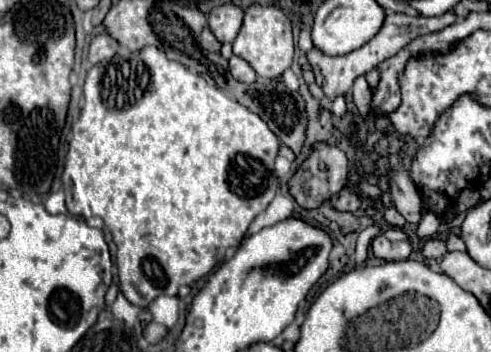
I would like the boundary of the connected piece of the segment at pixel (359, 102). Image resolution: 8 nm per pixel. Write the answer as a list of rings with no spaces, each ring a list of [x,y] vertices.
[[[365,77],[355,79],[355,83],[353,83],[353,101],[359,107],[359,113],[363,117],[369,115],[369,99],[371,99],[371,95],[369,95],[369,85],[367,85]]]

